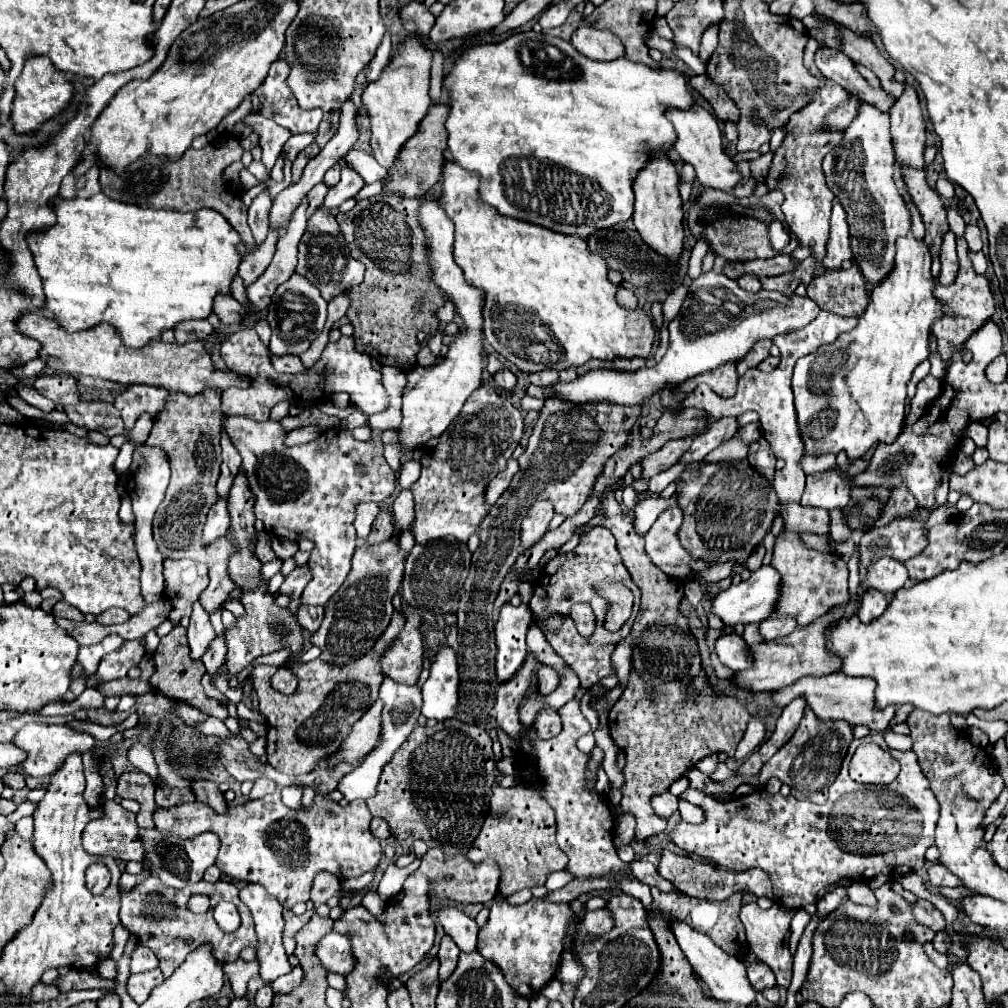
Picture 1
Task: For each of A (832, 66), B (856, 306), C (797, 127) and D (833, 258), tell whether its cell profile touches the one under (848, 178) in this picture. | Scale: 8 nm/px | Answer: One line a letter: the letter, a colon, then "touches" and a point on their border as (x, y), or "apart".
A: touches (874, 106)
B: touches (861, 272)
C: touches (822, 163)
D: touches (849, 228)

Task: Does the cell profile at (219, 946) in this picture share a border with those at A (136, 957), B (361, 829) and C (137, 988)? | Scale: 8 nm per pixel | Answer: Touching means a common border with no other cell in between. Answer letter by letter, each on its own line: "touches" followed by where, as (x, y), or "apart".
A: touches (151, 951)
B: touches (230, 879)
C: touches (161, 972)

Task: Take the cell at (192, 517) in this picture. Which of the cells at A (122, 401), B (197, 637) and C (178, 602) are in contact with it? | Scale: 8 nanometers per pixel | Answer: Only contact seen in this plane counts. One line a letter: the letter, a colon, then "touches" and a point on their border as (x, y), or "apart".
A: touches (164, 406)
B: touches (203, 606)
C: touches (197, 561)

